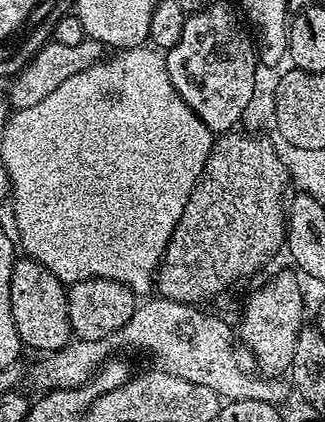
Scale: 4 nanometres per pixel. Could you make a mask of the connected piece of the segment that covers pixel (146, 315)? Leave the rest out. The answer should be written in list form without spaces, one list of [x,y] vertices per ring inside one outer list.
[[[152,296],[139,303],[127,324],[118,332],[105,337],[104,340],[71,339],[64,348],[51,351],[40,365],[33,368],[28,378],[40,387],[40,390],[67,390],[68,388],[83,386],[104,361],[111,359],[114,352],[122,349],[140,350],[156,356],[162,362],[163,369],[170,374],[180,376],[182,380],[189,380],[192,384],[203,385],[227,400],[264,400],[265,402],[281,403],[286,390],[281,386],[279,379],[274,376],[263,376],[256,367],[256,359],[245,346],[238,343],[235,329],[218,316],[208,314],[201,307],[191,303],[172,301],[161,296]]]

